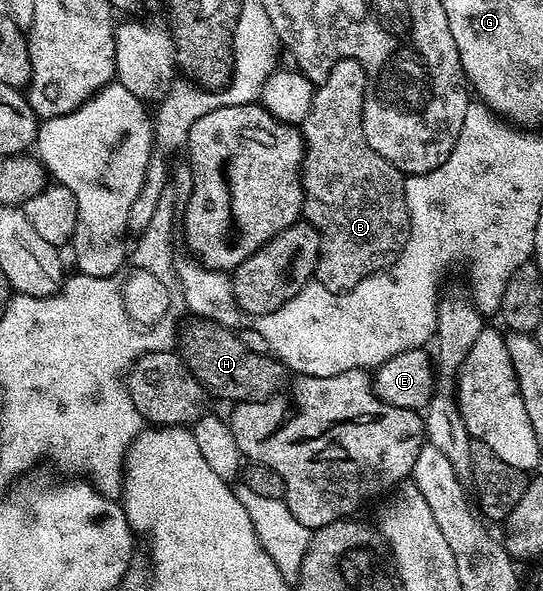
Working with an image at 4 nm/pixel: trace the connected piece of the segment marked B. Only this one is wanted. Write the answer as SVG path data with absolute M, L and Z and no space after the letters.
M342 58L330 67L328 76L315 89L312 108L308 116L300 124L304 149L302 151L302 213L301 217L309 225L318 229L320 236L320 248L318 249L318 268L316 271L316 281L334 294L341 294L343 290L351 290L356 284L360 284L369 274L375 273L379 269L378 261L385 254L393 255L406 240L406 235L410 228L410 213L408 212L408 200L406 199L406 178L401 170L397 170L380 152L373 150L364 136L362 127L362 105L364 104L364 92L366 91L366 77L364 68L351 58Z

